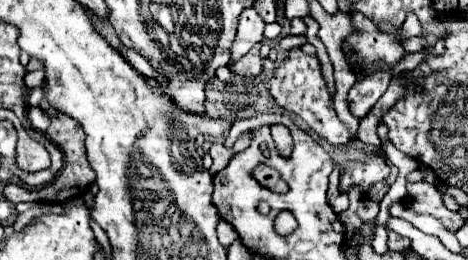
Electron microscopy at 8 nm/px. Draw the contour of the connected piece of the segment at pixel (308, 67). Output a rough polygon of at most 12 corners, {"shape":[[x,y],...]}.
{"shape":[[300,48],[268,90],[334,146],[350,141],[316,56]]}

